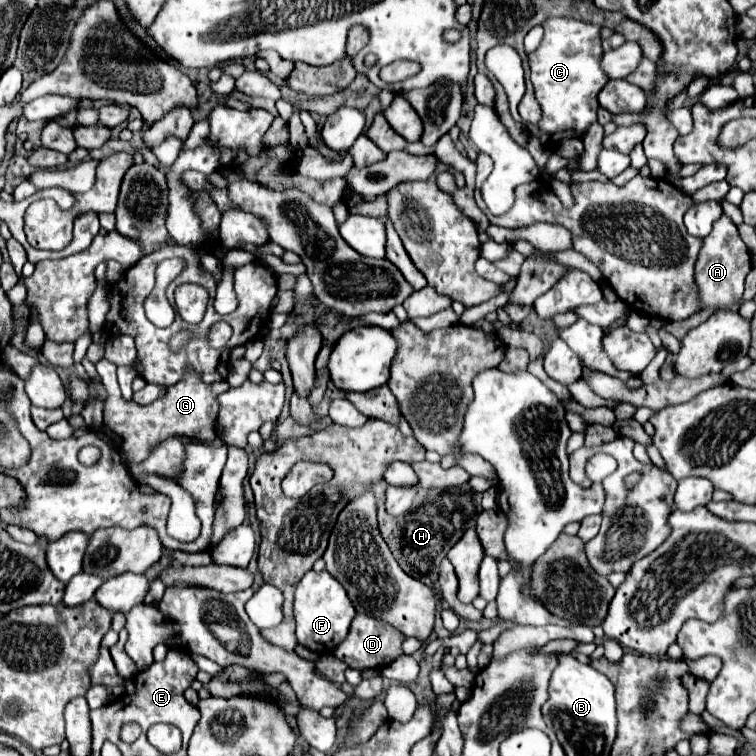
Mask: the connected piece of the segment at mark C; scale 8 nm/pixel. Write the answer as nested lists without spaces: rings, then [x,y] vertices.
[[[549,18],[543,22],[543,28],[545,36],[541,46],[527,56],[535,98],[543,112],[537,128],[549,134],[571,132],[573,138],[581,138],[587,128],[597,122],[597,94],[609,80],[599,66],[603,54],[599,36],[601,28],[571,18]]]

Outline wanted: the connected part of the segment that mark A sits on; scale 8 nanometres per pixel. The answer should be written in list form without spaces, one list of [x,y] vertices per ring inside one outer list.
[[[721,216],[713,224],[711,234],[703,238],[703,248],[699,250],[699,258],[695,264],[695,286],[699,290],[699,310],[739,304],[743,296],[745,276],[749,270],[751,270],[751,256],[737,232],[737,226],[727,216]]]

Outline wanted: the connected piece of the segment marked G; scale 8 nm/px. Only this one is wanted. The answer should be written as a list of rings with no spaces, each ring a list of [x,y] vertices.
[[[189,370],[177,384],[167,388],[167,392],[161,398],[157,398],[155,402],[151,402],[147,406],[139,406],[135,402],[117,400],[115,384],[105,386],[107,400],[105,400],[103,418],[105,418],[105,424],[123,440],[123,446],[121,446],[123,462],[127,466],[143,462],[147,458],[147,454],[151,454],[151,450],[157,446],[157,442],[163,442],[167,438],[185,436],[185,438],[193,438],[199,442],[213,442],[215,440],[213,418],[217,416],[217,400],[215,398],[221,392],[225,392],[227,388],[229,388],[227,382],[207,386],[199,378],[199,374]]]

